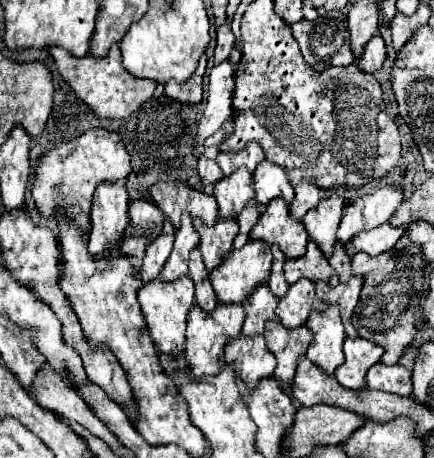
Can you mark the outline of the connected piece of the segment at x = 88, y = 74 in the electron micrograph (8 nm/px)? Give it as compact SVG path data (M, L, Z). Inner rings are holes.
M50 46L50 54L62 74L62 78L72 86L76 96L84 100L100 118L128 118L134 110L140 108L142 102L146 102L154 90L156 82L146 78L134 78L128 70L122 66L122 58L118 52L118 46L110 46L106 56L94 56L90 50L84 58L72 56L68 50L60 46Z

